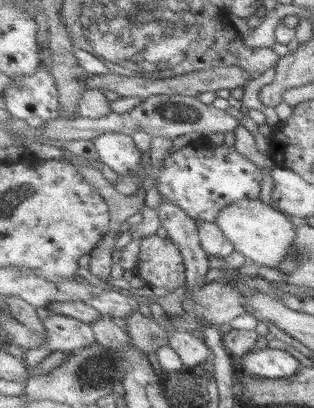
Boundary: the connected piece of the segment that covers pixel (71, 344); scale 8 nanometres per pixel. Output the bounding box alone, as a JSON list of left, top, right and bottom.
[44,312,98,352]

